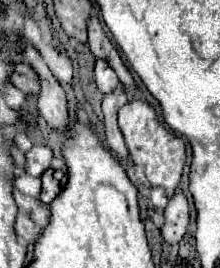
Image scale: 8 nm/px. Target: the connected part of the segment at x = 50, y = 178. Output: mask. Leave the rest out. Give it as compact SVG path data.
M49 168L43 174L43 192L41 192L41 200L43 204L49 204L59 192L61 192L61 174L55 174L53 168Z

